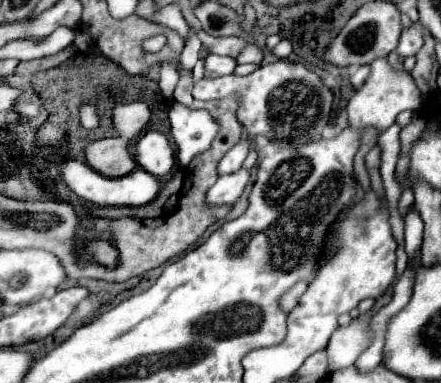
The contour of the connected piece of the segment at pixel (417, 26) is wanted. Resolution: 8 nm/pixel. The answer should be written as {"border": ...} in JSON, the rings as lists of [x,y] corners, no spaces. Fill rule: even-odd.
{"border":[[[413,23],[409,29],[403,29],[397,53],[403,57],[417,55],[417,51],[423,47],[423,33],[425,33],[425,29],[421,23]]]}

